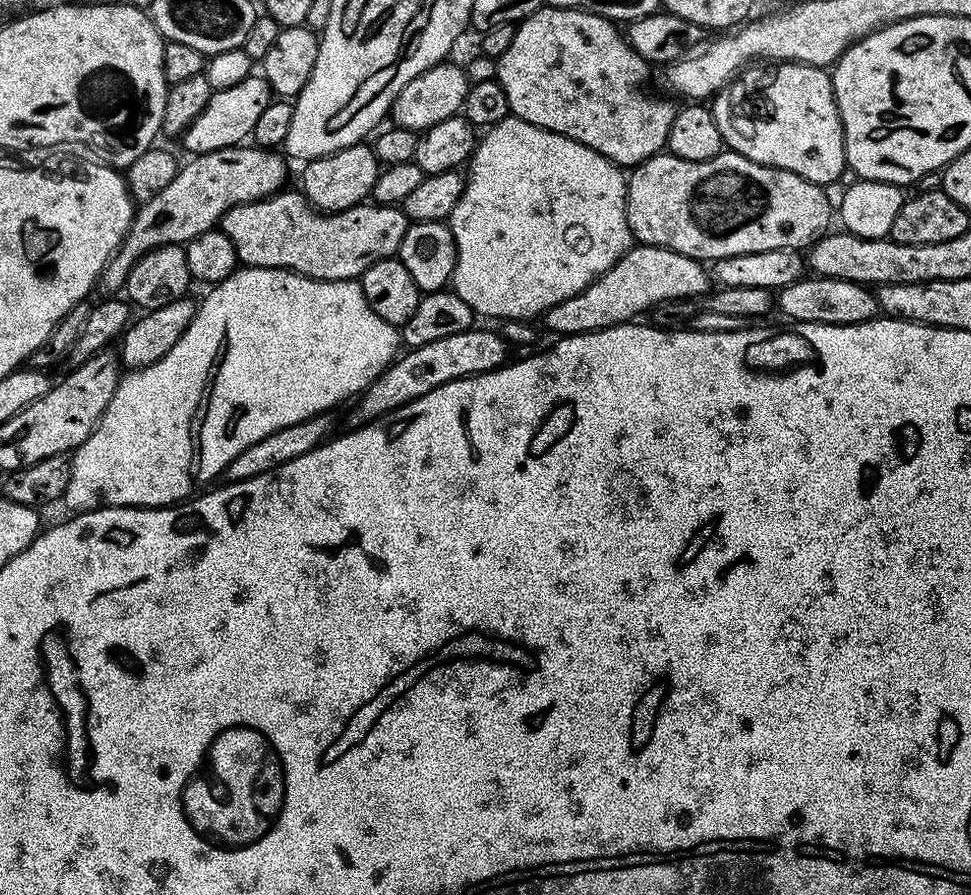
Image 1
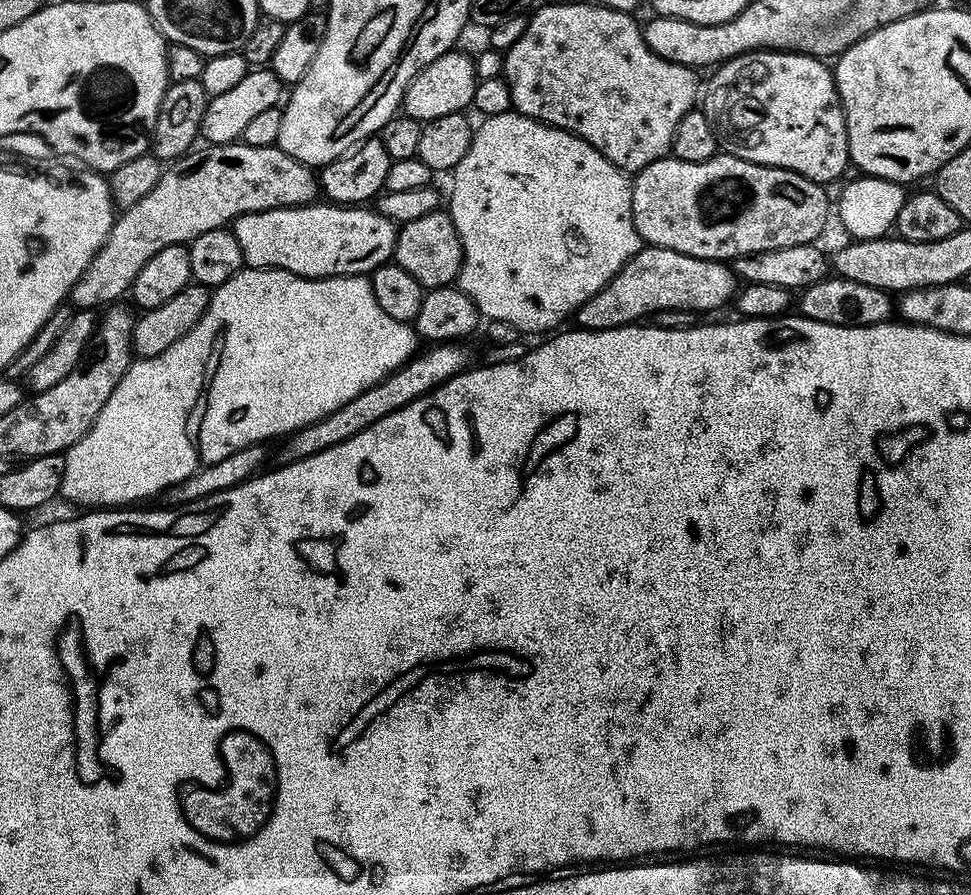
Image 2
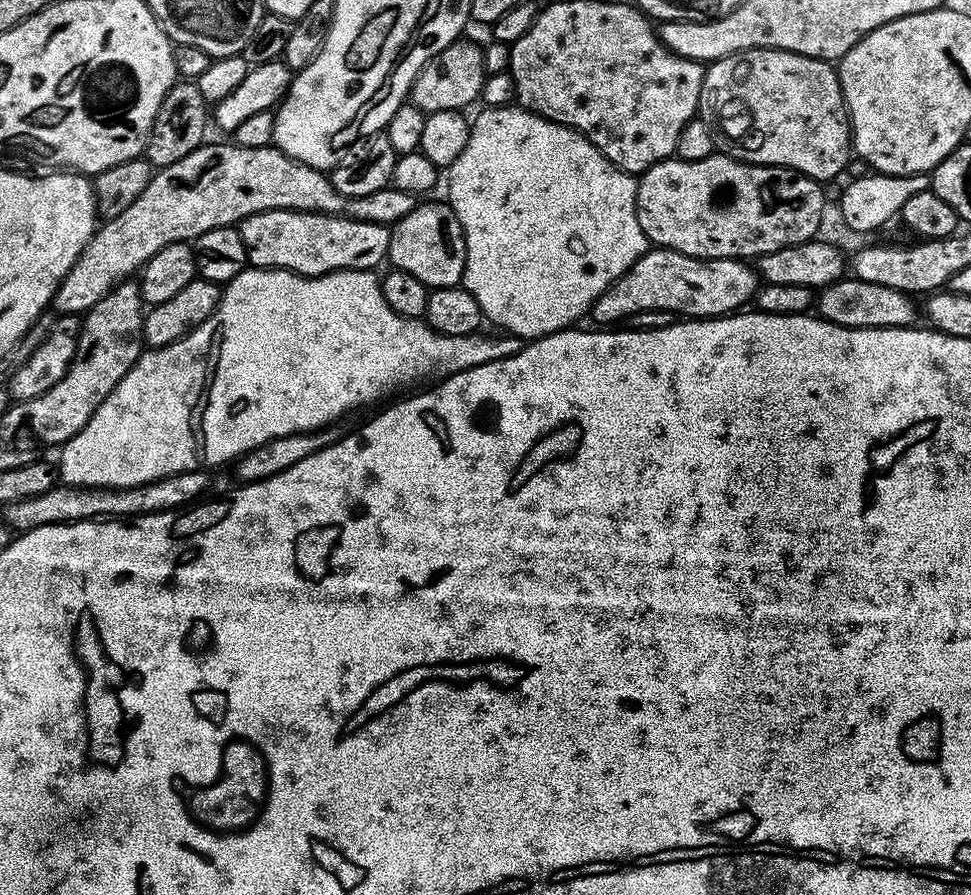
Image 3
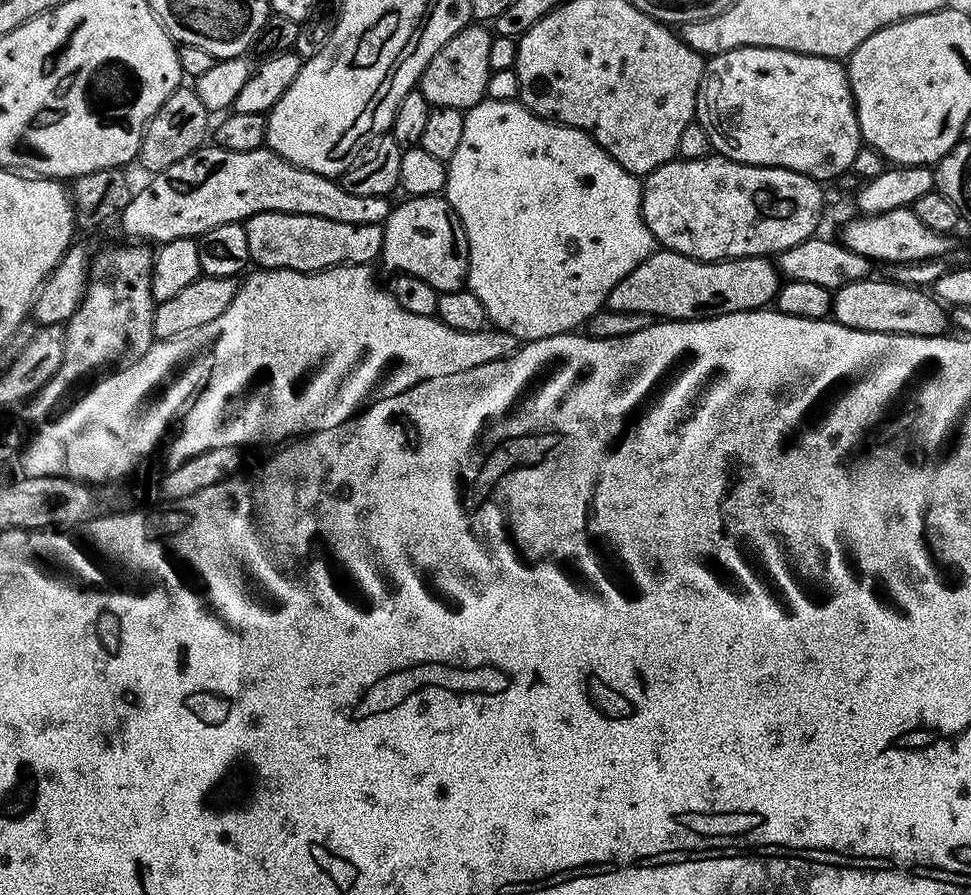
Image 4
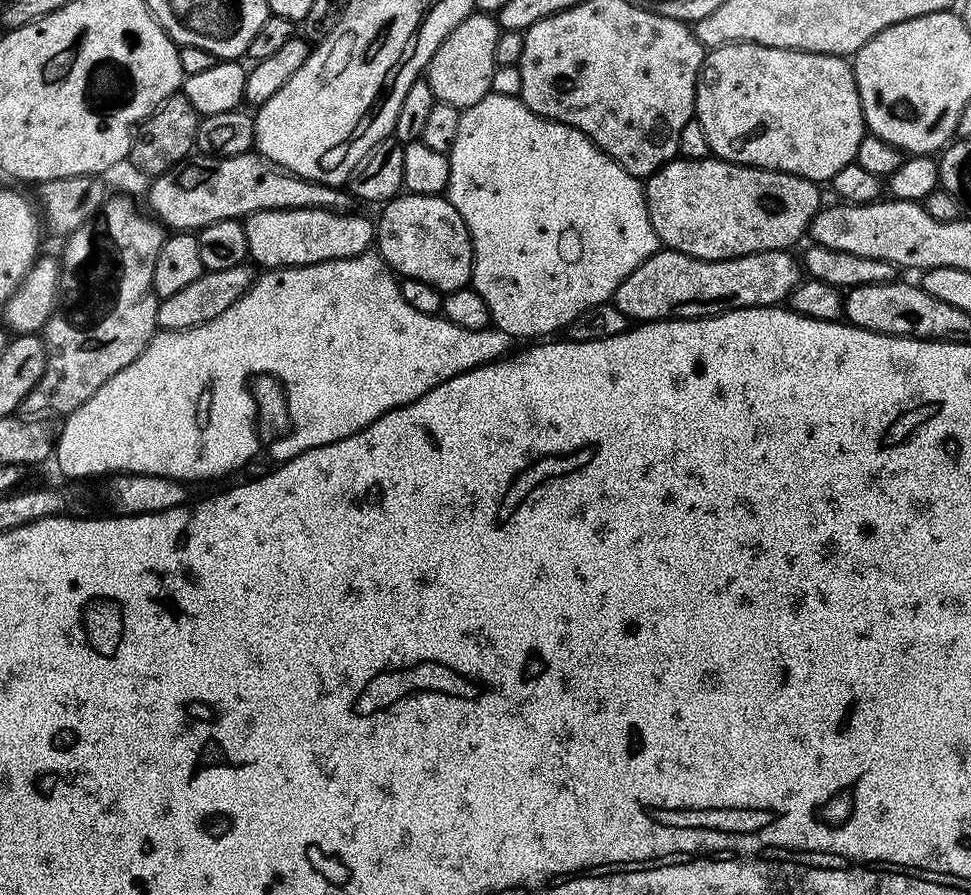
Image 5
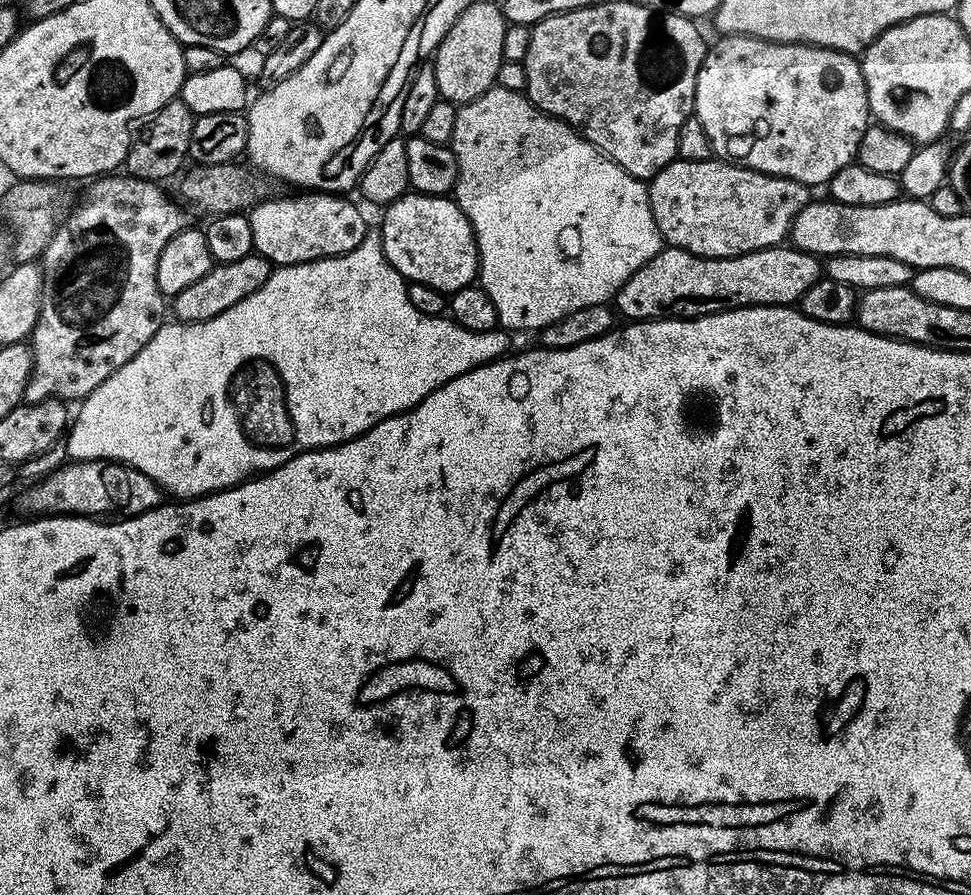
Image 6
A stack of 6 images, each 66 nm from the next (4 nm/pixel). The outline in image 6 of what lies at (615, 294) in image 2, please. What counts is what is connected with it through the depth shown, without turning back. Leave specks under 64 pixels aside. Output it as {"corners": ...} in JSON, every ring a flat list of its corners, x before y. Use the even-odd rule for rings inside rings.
{"corners":[[665,246,650,262,646,262,627,280,614,297,614,308,625,321,691,318,726,312,729,308,775,308,792,306,822,278,822,264,811,252,801,252,791,246,763,248,750,254,730,258,704,259,681,248]]}

